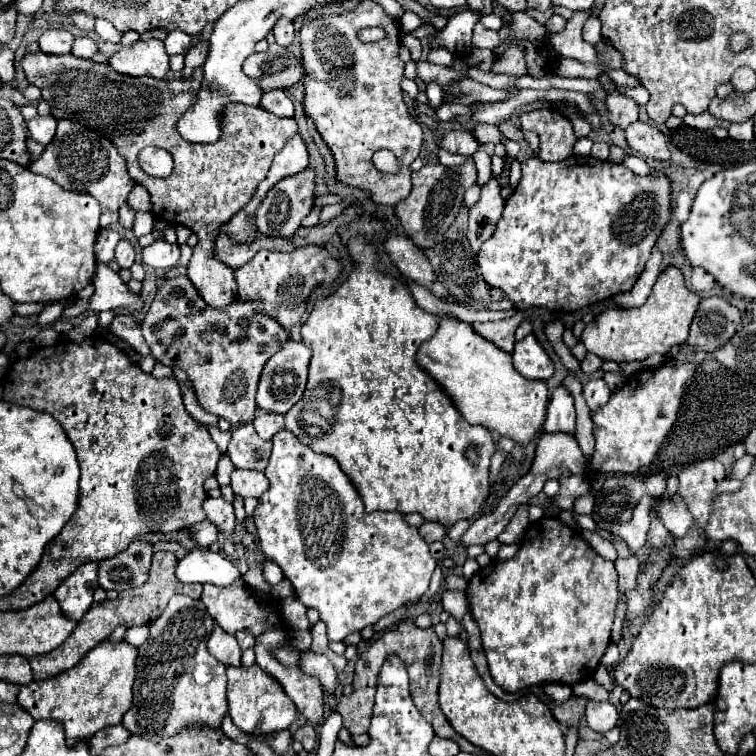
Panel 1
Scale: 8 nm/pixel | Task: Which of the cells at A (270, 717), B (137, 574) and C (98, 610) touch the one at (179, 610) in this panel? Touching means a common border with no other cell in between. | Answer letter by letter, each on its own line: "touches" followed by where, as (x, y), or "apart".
A: touches (225, 689)
B: apart
C: touches (167, 604)

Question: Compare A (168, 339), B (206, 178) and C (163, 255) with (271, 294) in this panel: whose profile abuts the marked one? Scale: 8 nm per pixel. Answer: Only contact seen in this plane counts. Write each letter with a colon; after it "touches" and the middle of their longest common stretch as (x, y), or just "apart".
A: touches (264, 311)
B: touches (235, 283)
C: apart

